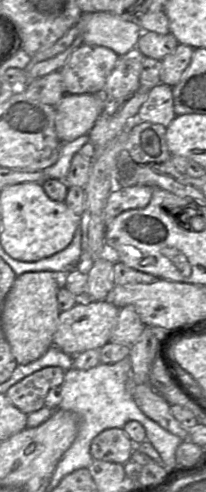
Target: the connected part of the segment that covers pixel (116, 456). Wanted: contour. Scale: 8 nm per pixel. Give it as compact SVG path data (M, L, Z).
M111 428L97 435L91 443L94 460L125 465L131 460L134 443L123 429Z

